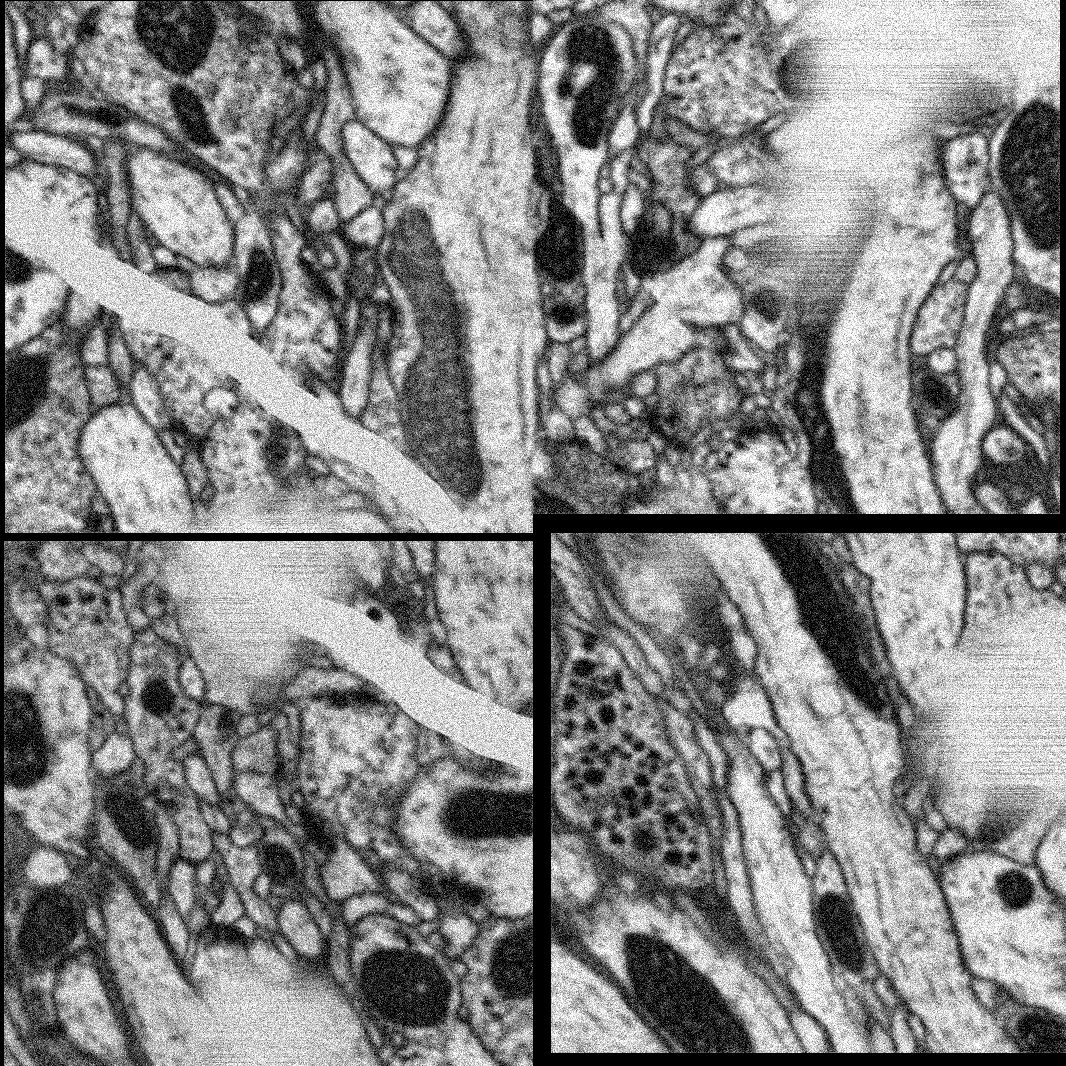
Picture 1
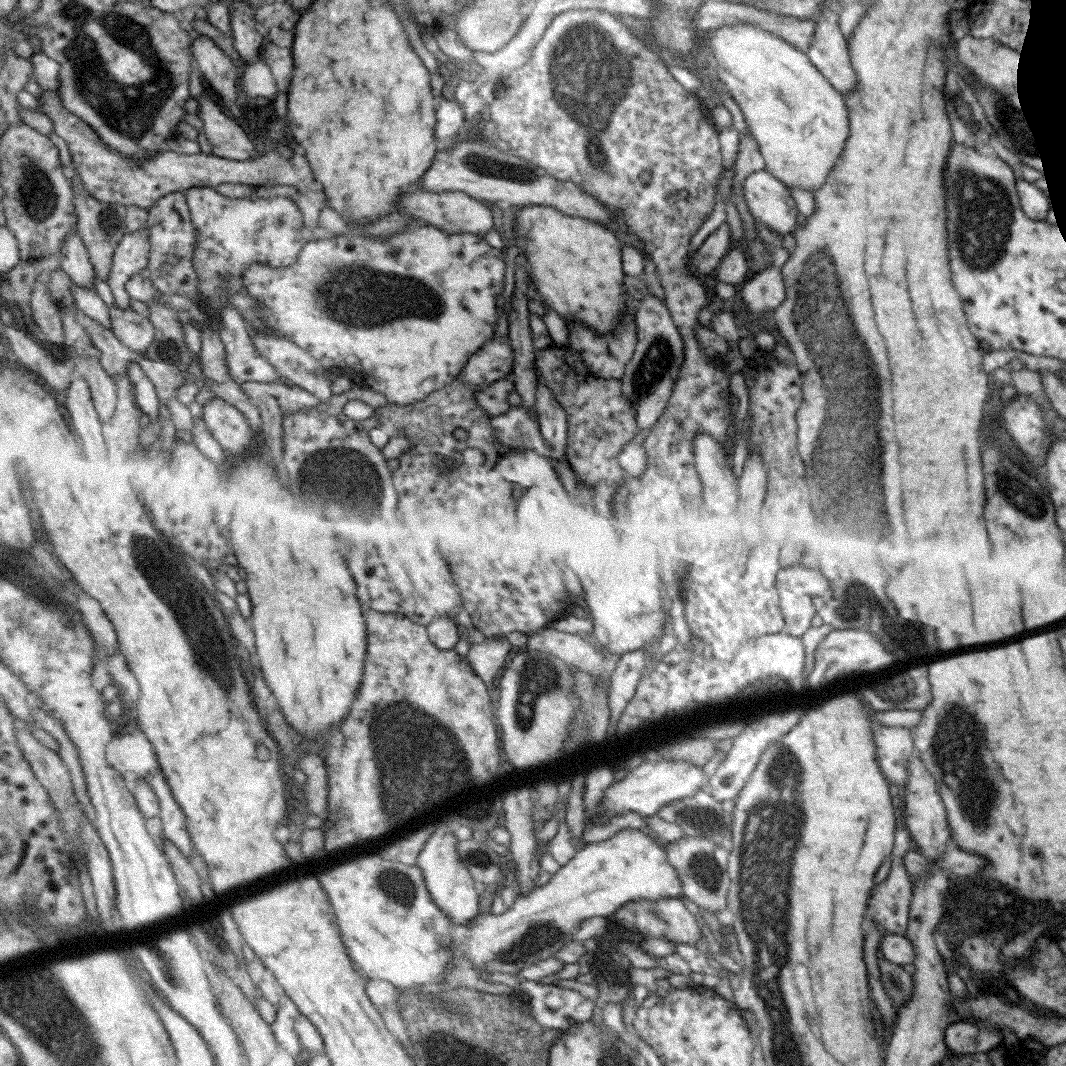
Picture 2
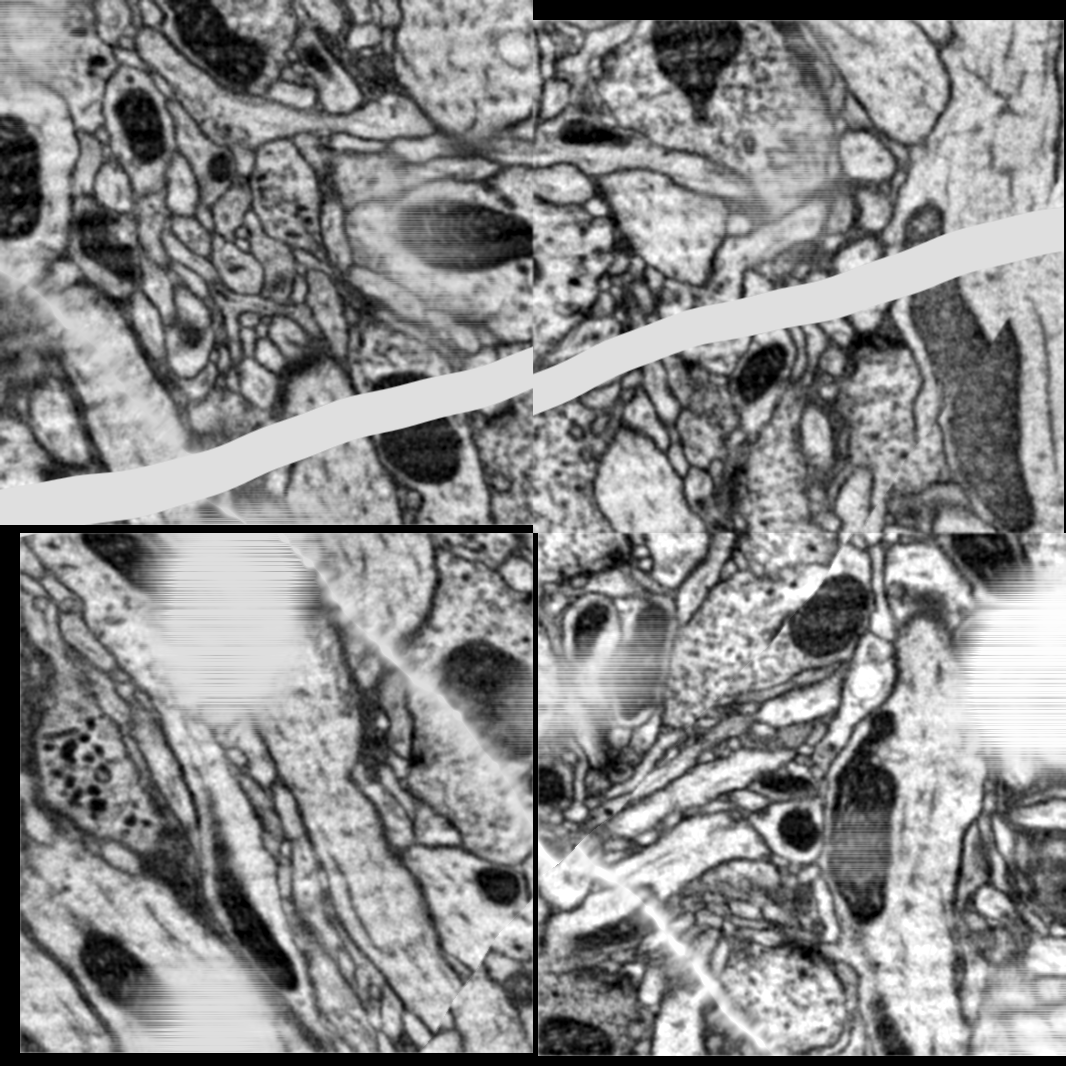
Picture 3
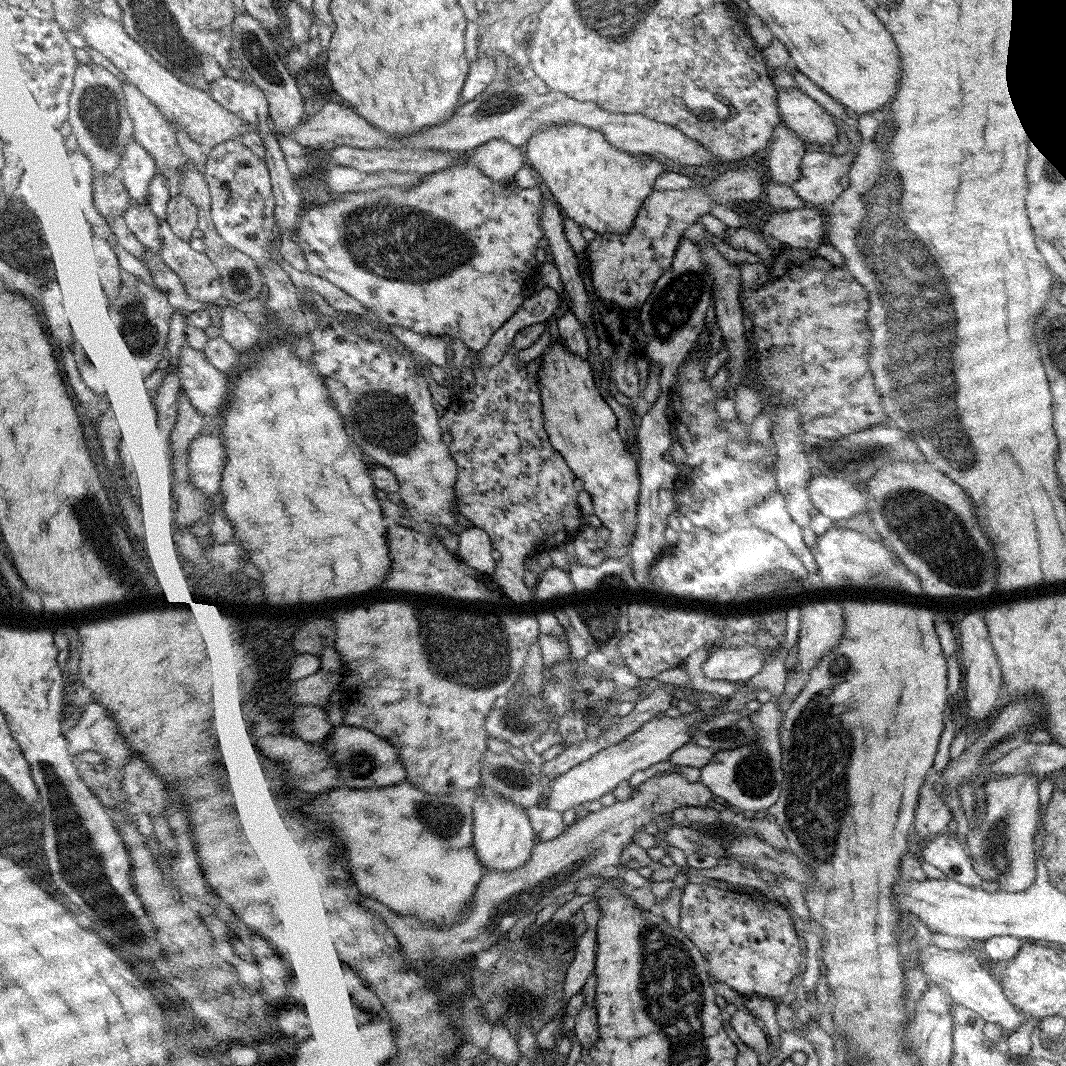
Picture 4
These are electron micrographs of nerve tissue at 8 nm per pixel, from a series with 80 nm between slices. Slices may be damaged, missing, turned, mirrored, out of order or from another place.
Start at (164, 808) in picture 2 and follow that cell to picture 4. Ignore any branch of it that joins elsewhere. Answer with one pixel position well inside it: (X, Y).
(95, 732)

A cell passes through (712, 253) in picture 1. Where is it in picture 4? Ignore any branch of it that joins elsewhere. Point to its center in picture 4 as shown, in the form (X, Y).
(588, 848)

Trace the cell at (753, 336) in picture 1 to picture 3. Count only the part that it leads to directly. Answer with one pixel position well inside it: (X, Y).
(795, 830)

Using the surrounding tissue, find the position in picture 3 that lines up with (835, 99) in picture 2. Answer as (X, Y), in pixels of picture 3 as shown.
(941, 65)

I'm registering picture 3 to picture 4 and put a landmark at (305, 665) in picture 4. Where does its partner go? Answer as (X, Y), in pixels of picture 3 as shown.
(381, 717)

